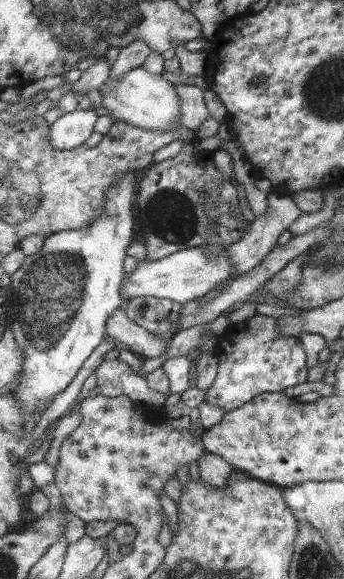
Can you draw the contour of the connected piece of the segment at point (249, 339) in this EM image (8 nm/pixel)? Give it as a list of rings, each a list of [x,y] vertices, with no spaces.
[[[256,313],[242,323],[230,324],[212,346],[219,358],[217,376],[207,389],[204,402],[225,411],[241,408],[259,393],[283,392],[288,387],[306,383],[308,365],[300,338],[282,334],[281,321]]]

